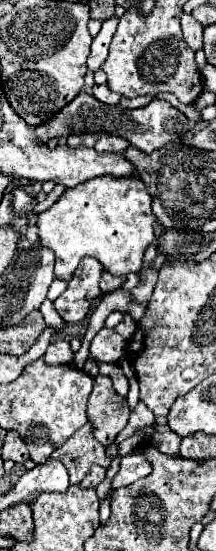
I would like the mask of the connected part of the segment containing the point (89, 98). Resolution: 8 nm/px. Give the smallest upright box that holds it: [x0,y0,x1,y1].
[36,94,192,154]

